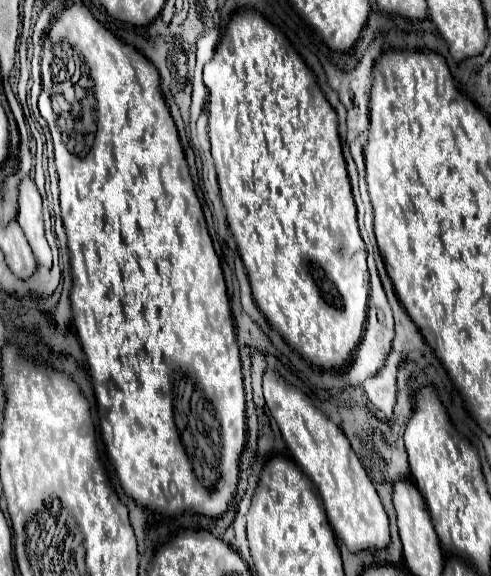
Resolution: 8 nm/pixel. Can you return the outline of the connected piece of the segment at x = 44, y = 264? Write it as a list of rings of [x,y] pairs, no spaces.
[[[25,176],[19,184],[19,214],[17,222],[35,254],[39,274],[51,270],[51,248],[43,234],[43,210],[41,194],[31,176]]]

